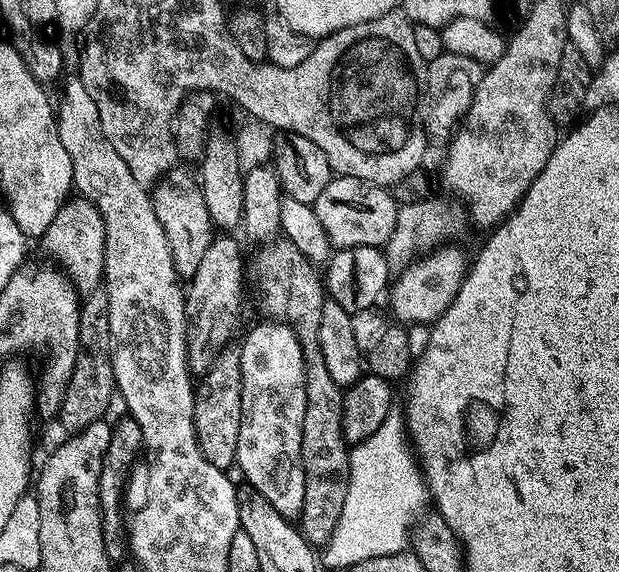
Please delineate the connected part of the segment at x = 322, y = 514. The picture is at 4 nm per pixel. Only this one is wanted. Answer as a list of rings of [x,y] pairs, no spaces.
[[[288,239],[265,245],[253,257],[251,285],[257,292],[262,318],[289,326],[299,339],[305,356],[307,407],[303,411],[301,466],[305,469],[305,498],[299,527],[310,545],[324,546],[343,515],[343,499],[349,486],[349,450],[343,435],[343,389],[327,373],[319,347],[319,319],[322,318],[327,290],[318,266],[309,261]]]

